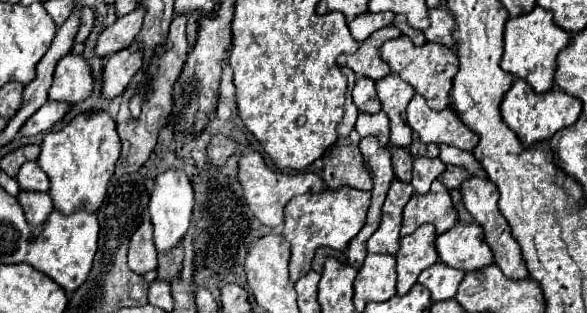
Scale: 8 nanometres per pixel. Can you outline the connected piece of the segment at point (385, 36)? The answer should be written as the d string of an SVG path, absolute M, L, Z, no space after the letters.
M388 26L388 28L378 30L376 34L372 34L372 38L364 40L352 56L348 56L346 66L352 68L356 72L356 76L366 76L372 80L384 78L386 74L390 74L390 66L380 58L378 50L386 40L392 40L398 36L402 36L402 32L396 26Z

